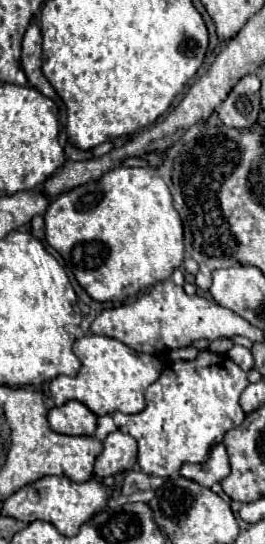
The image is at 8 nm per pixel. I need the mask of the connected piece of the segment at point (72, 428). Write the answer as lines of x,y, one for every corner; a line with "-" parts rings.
67,401
63,407
53,407
47,415
53,431
63,435
95,435
97,415
79,401

